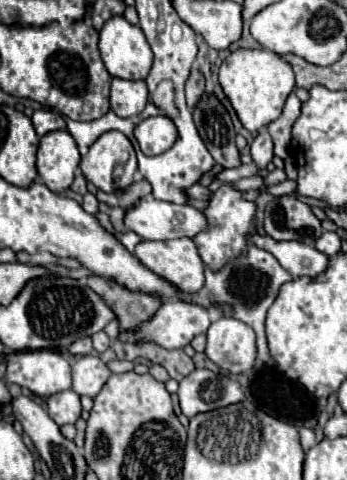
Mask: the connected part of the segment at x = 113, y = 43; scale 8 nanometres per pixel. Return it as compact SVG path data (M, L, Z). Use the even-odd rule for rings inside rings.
M113 16L111 20L105 22L105 26L99 32L99 50L107 72L115 78L145 80L153 66L153 52L143 36L143 30L139 26L129 24L123 16Z

